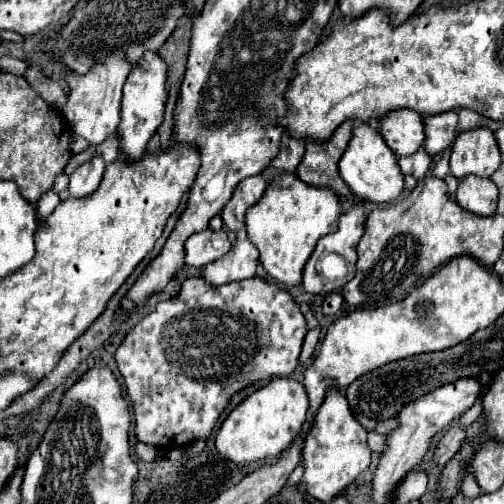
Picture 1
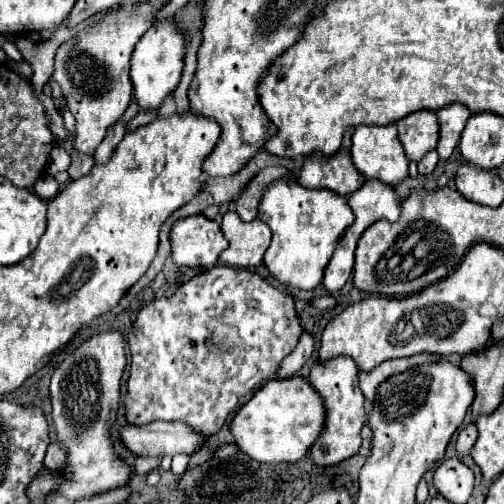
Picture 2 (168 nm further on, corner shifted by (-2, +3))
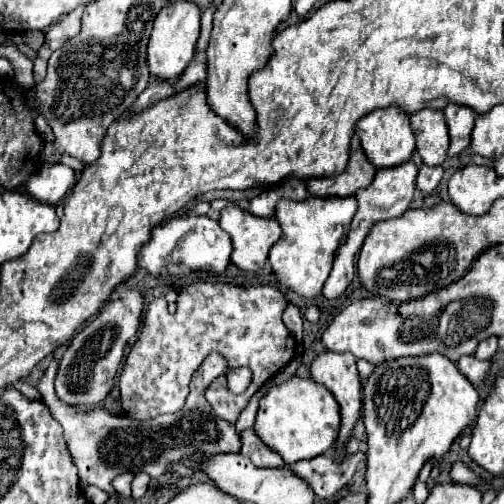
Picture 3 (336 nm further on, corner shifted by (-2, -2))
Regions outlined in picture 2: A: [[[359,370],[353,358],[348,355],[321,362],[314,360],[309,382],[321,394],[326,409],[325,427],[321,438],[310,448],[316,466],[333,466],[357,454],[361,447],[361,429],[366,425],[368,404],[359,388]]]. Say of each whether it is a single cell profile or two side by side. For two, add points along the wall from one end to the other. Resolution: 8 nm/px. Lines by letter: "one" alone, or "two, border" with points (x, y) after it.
A: one

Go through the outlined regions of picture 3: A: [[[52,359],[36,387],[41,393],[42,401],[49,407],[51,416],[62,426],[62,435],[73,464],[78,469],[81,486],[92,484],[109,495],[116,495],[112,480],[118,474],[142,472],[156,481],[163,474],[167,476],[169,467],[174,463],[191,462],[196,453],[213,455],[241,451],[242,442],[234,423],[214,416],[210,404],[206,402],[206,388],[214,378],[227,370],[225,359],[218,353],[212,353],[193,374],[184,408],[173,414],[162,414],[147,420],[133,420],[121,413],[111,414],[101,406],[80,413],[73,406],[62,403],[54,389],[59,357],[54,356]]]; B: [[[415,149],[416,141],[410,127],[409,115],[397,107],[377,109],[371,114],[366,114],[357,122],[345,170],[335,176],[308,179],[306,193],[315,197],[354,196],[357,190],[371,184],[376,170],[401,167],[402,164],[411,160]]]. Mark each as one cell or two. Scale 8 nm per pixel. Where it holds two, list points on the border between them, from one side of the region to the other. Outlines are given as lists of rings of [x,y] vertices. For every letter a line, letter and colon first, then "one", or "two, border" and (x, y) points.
A: one
B: two, border (355, 135), (358, 137), (364, 156), (376, 169)

